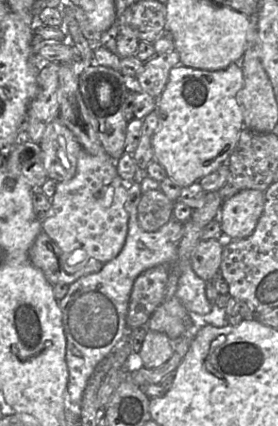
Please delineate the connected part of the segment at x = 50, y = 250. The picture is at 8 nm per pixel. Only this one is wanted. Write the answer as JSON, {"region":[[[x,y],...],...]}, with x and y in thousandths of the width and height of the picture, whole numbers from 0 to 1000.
{"region":[[[151,542],[108,582],[104,606],[112,617],[158,641],[180,667],[201,669],[223,664],[252,669],[295,648],[360,636],[378,620],[331,610],[277,638],[245,643],[216,622],[216,603],[216,582]]]}

